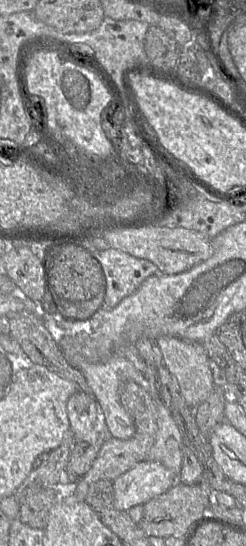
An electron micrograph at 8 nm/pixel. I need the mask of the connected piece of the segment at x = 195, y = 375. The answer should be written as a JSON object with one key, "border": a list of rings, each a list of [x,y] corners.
{"border":[[[175,336],[156,338],[164,365],[175,378],[185,402],[192,408],[205,401],[214,390],[207,351],[200,342]]]}

